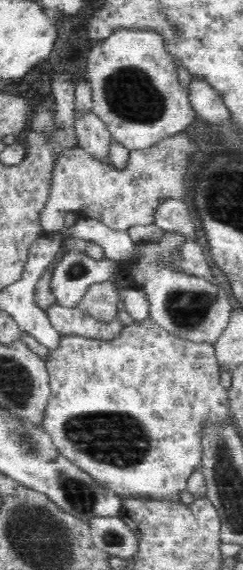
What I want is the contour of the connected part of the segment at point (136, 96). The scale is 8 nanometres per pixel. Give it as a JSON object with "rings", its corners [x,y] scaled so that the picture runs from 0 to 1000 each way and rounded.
{"rings":[[[498,49],[374,81],[354,111],[374,146],[379,196],[432,216],[461,244],[523,261],[588,261],[671,242],[770,230],[811,204],[741,146],[712,100],[679,89],[663,58],[621,51]]]}

